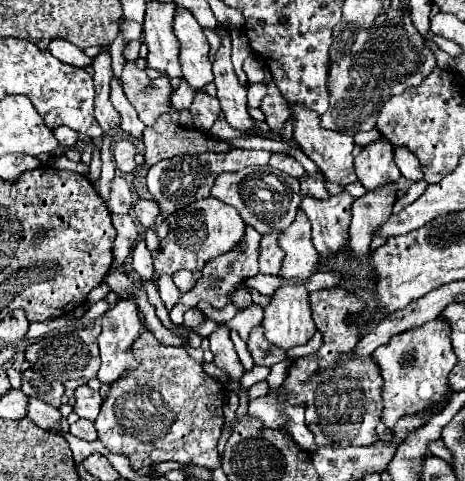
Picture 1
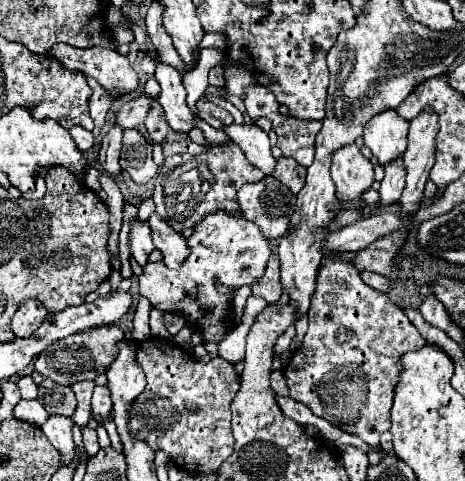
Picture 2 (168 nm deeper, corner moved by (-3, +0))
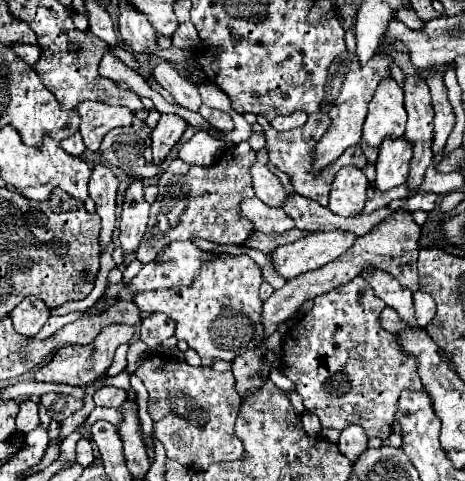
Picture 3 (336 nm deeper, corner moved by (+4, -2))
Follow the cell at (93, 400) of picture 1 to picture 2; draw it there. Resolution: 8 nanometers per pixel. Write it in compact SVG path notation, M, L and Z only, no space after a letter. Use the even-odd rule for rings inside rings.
M95 386L93 398L91 398L91 416L99 416L105 418L111 410L113 402L111 402L111 392L107 390L107 386Z

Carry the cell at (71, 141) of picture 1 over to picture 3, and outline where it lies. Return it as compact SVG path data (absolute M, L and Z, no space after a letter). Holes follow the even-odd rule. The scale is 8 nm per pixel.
M76 132L74 136L70 136L68 140L60 142L60 148L64 148L64 152L72 154L72 156L82 156L84 154L84 144L82 144L82 136Z

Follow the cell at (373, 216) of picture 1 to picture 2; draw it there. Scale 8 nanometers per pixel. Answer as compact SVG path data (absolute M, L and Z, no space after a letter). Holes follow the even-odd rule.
M399 158L399 162L385 166L385 178L381 180L377 208L387 208L387 206L399 202L403 188L405 188L405 166Z

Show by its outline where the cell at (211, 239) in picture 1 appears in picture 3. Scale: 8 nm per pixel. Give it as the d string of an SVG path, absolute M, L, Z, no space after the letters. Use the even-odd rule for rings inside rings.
M220 254L200 270L200 276L188 288L168 288L140 292L136 304L142 312L164 312L176 322L174 336L186 340L202 358L202 366L212 366L216 360L234 360L246 350L258 348L264 340L262 302L258 288L262 272L248 256Z

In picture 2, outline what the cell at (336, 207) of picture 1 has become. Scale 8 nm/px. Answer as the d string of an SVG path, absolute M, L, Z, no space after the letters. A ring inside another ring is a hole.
M327 252L321 258L317 274L315 298L311 298L309 310L309 330L303 338L301 348L291 356L289 364L283 368L289 386L289 398L303 402L315 416L325 418L329 424L337 426L347 434L359 436L363 442L377 446L379 436L389 430L389 410L393 404L393 388L399 376L399 356L409 350L417 350L425 344L419 330L409 322L405 312L391 304L389 298L363 284L357 268L351 260L341 260L337 252Z

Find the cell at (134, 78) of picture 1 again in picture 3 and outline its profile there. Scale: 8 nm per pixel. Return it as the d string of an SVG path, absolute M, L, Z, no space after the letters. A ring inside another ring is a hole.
M82 102L74 110L80 116L80 134L84 146L92 152L98 152L106 132L110 132L116 126L130 126L134 120L130 108L108 106L104 102Z

